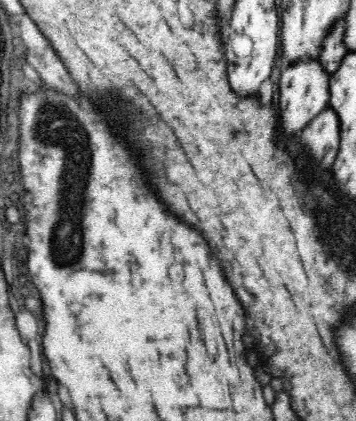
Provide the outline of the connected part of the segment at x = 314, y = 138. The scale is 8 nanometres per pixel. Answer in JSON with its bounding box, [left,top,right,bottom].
[300,108,340,171]

